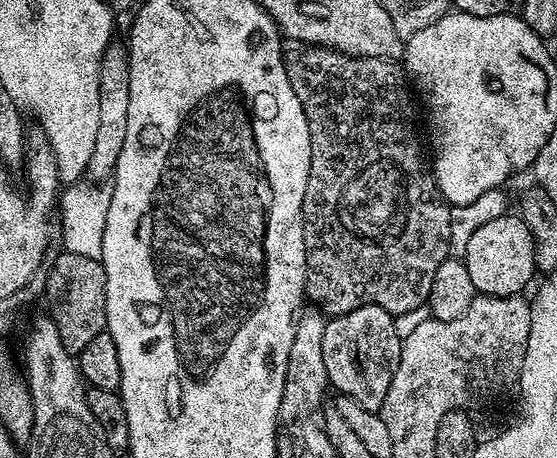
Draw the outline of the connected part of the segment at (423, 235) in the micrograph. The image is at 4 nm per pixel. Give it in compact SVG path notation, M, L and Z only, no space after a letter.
M294 38L282 41L281 55L311 132L311 172L301 213L305 221L306 299L326 316L355 312L364 306L378 306L396 316L425 306L435 271L450 253L452 216L450 207L437 195L437 182L421 151L404 69L388 58L341 54Z

